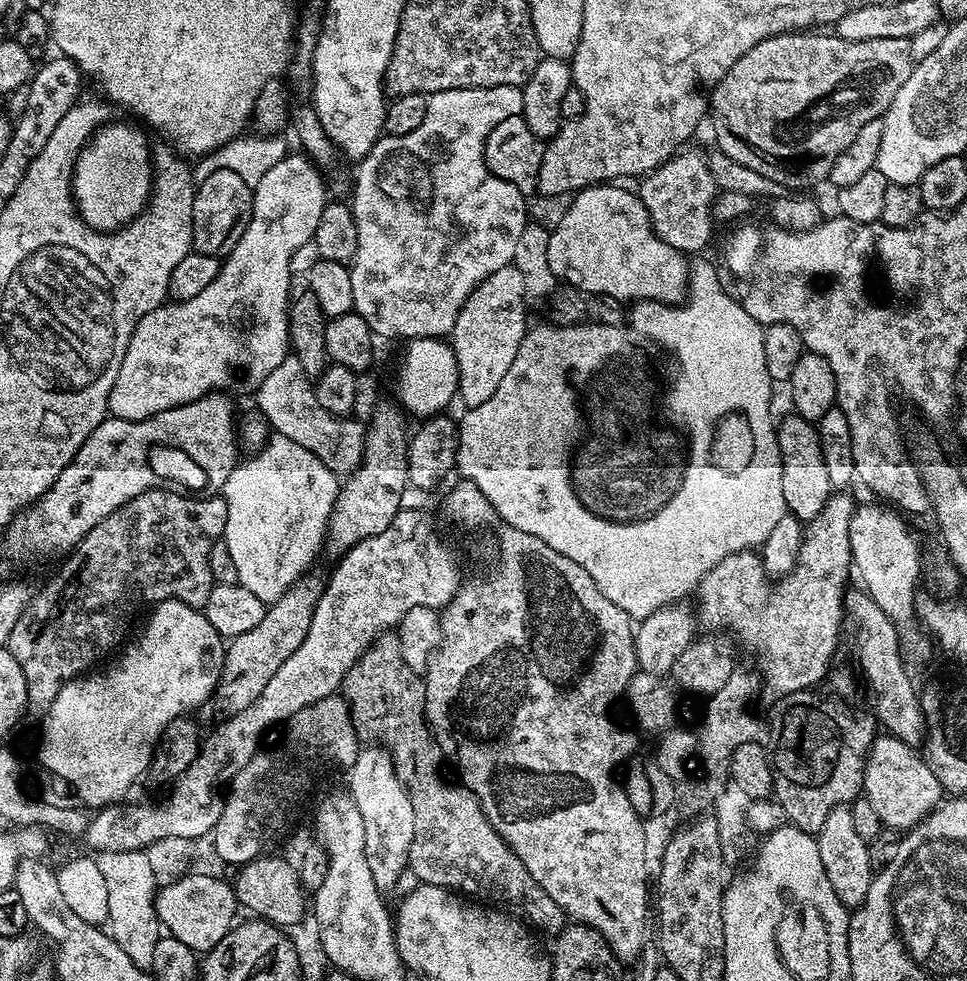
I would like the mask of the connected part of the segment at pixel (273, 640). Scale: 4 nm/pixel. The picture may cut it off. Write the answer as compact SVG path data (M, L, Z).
M312 575L301 576L299 580L292 583L290 590L282 598L267 605L262 622L258 622L258 626L254 626L254 630L246 630L246 634L238 634L227 641L222 674L214 693L214 704L224 711L225 717L246 710L246 706L250 706L250 702L254 702L254 698L258 698L258 694L262 694L266 682L270 682L270 678L274 678L278 666L282 666L282 662L286 662L286 658L290 658L290 654L294 654L294 650L298 650L298 646L302 646L302 638L306 638L306 630L310 630L314 610L318 606L320 595L324 593L325 581Z

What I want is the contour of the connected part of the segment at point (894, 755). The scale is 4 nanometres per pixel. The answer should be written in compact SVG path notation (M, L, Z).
M891 734L877 735L863 767L863 799L874 806L881 825L885 829L911 830L927 818L941 803L942 789L938 778L931 772L923 755L915 747Z

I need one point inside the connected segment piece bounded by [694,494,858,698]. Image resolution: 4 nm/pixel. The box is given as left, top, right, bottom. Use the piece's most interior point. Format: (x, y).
(793, 629)

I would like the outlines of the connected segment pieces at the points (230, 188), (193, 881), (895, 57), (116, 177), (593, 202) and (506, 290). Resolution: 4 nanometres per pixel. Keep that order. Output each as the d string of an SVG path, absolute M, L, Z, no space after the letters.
M226 169L214 171L204 182L195 185L190 209L192 251L207 256L227 257L252 221L252 193L253 189L248 188L238 175Z
M194 872L165 883L166 886L163 885L157 891L156 916L169 935L186 943L194 952L205 954L235 925L238 903L235 887L229 881L227 883L216 876L203 876L200 872Z
M805 30L783 32L780 36L767 36L762 42L758 42L758 46L746 50L746 54L742 54L742 58L738 58L738 62L734 62L730 70L726 70L722 82L716 84L710 97L710 120L712 116L712 132L716 135L715 147L730 158L734 158L734 162L742 162L742 166L750 166L750 170L762 174L762 178L766 178L772 185L780 187L781 184L784 187L781 189L784 190L808 190L804 188L810 187L811 184L823 185L830 174L830 166L834 166L834 158L838 158L838 154L842 154L842 150L846 150L850 142L854 142L858 130L862 130L866 122L874 122L883 117L890 102L894 102L894 94L902 90L902 85L906 82L906 78L910 78L914 67L910 54L910 40L906 38L870 38L870 42L850 42L835 34L816 35L820 34Z
M109 122L93 132L84 149L78 154L72 168L72 199L80 217L95 228L97 232L115 232L136 219L148 204L152 195L154 179L154 152L148 149L148 140L140 128L132 124L115 124Z
M605 182L603 184L593 184L591 188L584 188L571 197L572 205L565 210L557 222L556 228L553 227L549 234L549 266L556 276L557 281L565 285L580 289L583 293L592 292L594 295L609 295L623 302L639 302L642 300L656 300L660 304L682 304L688 295L688 265L685 253L678 249L671 248L655 234L652 222L647 214L646 206L640 201L639 195L628 188L620 188L619 183Z
M513 263L506 265L502 270L494 270L494 274L487 276L470 294L470 298L466 298L466 302L462 306L462 310L458 314L458 318L452 327L450 343L454 350L454 358L458 362L458 396L461 401L463 399L465 400L465 405L467 405L468 408L482 406L482 402L486 402L486 398L491 398L491 396L494 395L494 390L498 390L499 384L502 383L502 378L506 378L507 372L510 371L510 366L514 362L514 354L518 354L518 346L522 346L524 333L529 331L530 328L530 323L528 324L528 308L524 305L524 302L526 303L526 295L522 274L518 272Z

